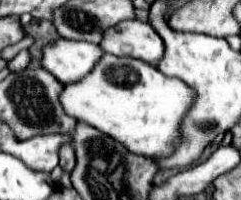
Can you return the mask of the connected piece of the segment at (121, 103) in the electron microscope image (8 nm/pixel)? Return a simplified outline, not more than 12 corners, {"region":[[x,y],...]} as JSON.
{"region":[[133,57],[65,85],[67,115],[131,153],[183,141],[195,91]]}

